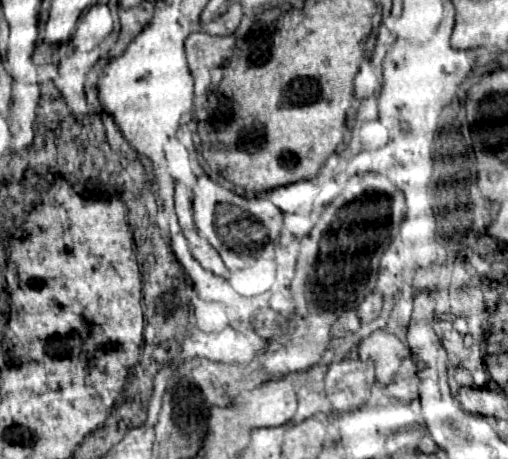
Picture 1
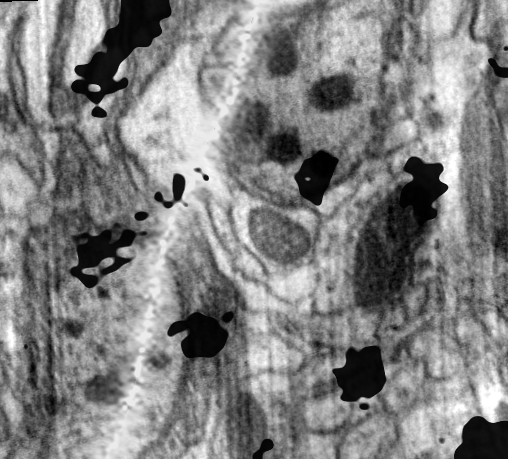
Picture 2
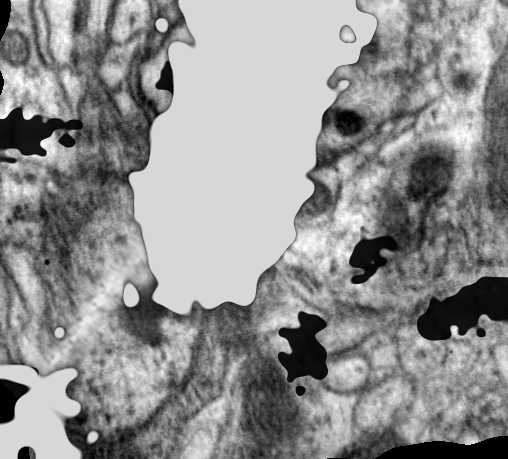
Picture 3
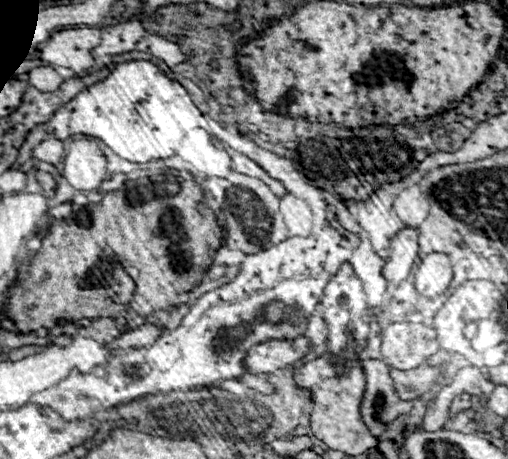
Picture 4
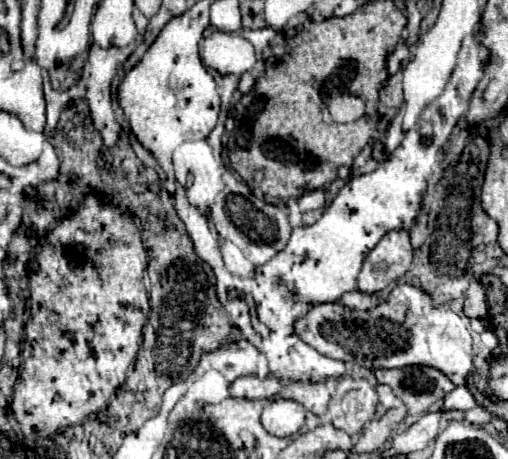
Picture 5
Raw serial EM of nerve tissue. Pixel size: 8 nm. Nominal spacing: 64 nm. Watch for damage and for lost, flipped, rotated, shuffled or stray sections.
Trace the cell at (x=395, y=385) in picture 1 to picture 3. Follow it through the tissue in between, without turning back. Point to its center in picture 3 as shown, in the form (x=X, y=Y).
(x=460, y=358)

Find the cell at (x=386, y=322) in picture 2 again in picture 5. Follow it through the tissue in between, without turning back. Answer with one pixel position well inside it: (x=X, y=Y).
(x=355, y=300)

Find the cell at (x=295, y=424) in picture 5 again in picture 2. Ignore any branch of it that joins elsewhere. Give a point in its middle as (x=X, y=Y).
(x=328, y=412)

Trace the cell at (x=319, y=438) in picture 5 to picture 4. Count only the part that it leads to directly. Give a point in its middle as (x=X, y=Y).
(x=473, y=301)

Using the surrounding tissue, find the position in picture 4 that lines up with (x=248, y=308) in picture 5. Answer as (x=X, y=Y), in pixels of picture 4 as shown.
(x=334, y=226)

